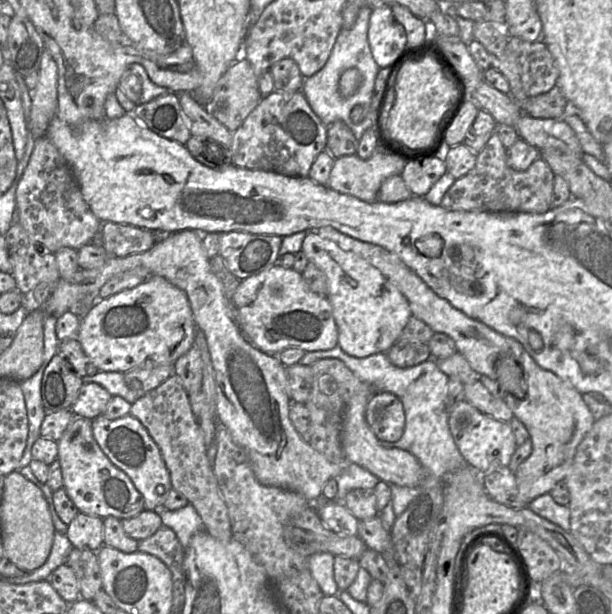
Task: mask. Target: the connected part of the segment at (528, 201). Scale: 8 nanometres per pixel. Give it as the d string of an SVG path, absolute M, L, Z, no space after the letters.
M494 132L477 153L476 164L465 176L456 179L445 193L441 206L453 211L542 214L551 208L555 174L540 156L525 171L516 171L506 163L507 149Z

